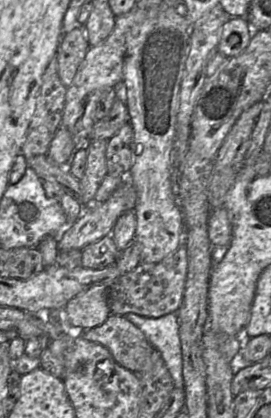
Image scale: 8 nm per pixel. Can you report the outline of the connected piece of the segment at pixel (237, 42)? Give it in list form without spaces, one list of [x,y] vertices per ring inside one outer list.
[[[229,17],[222,27],[218,49],[227,58],[241,54],[248,46],[253,30],[246,17]]]

